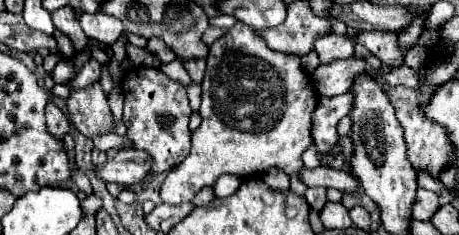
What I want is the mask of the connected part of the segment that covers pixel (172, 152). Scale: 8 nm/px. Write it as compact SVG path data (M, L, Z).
M131 68L123 76L123 122L127 126L127 136L133 140L135 148L145 150L153 158L151 174L167 172L179 166L191 150L191 132L189 132L189 116L191 106L187 100L185 86L167 78L157 68Z

